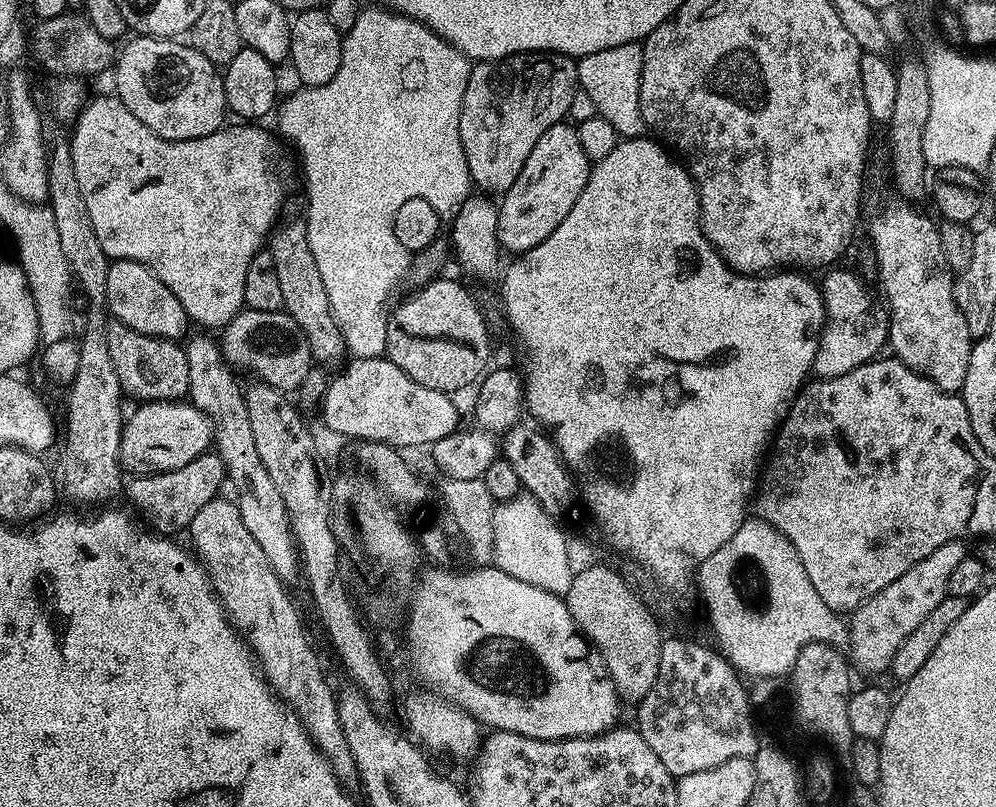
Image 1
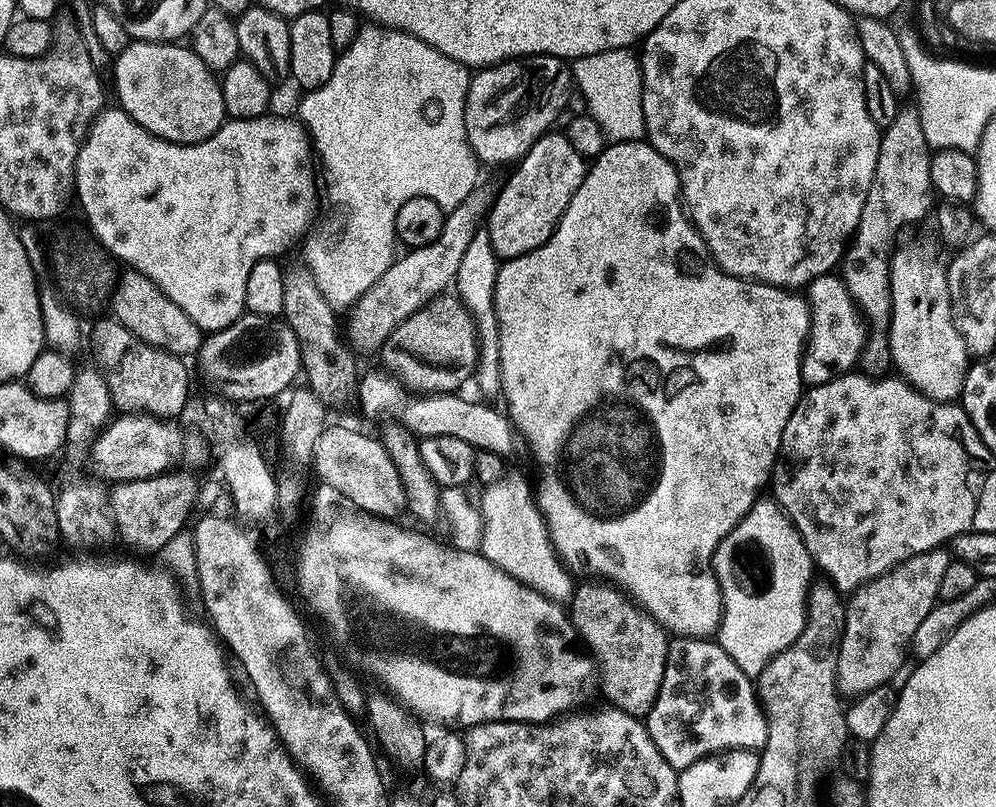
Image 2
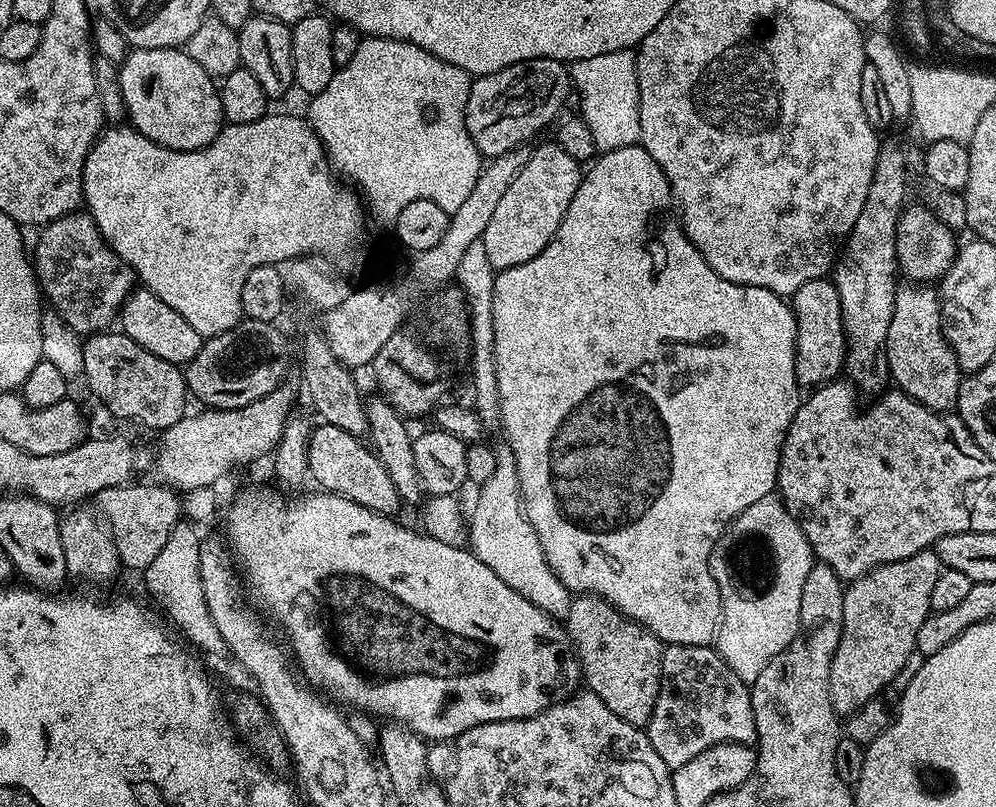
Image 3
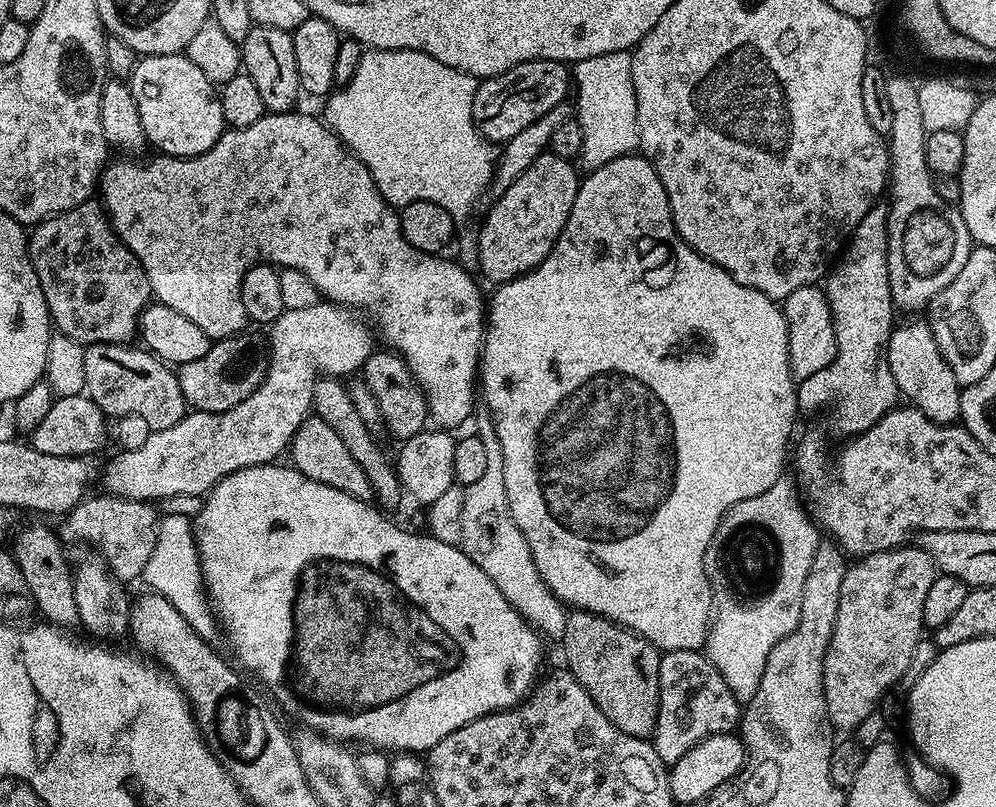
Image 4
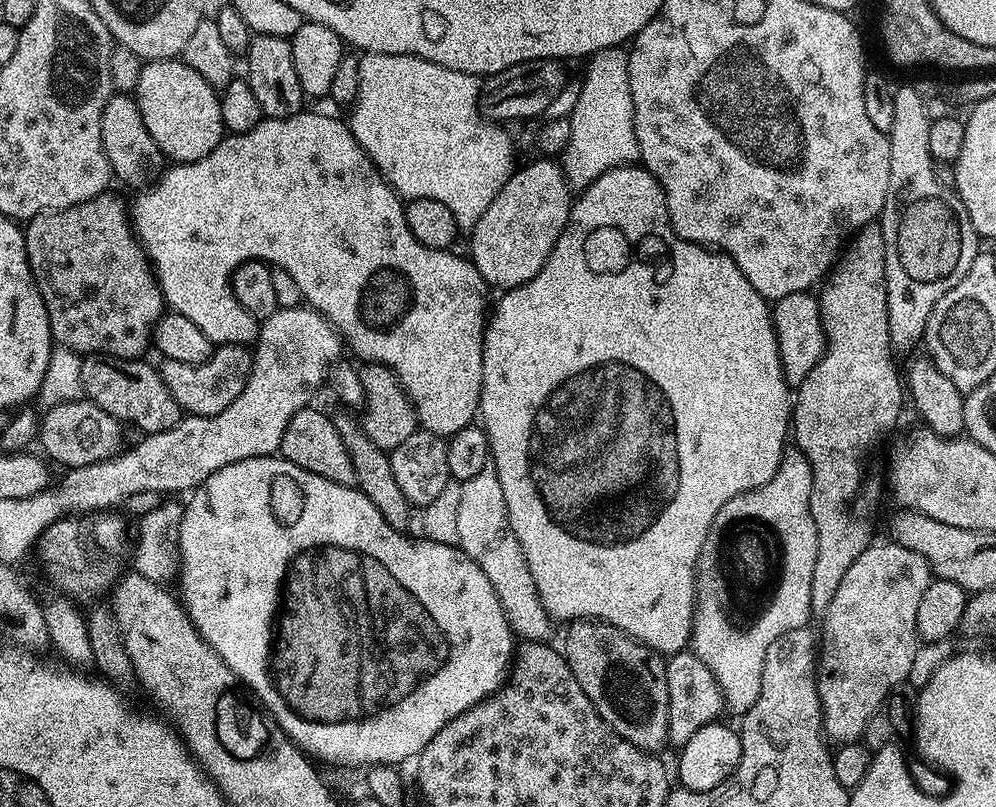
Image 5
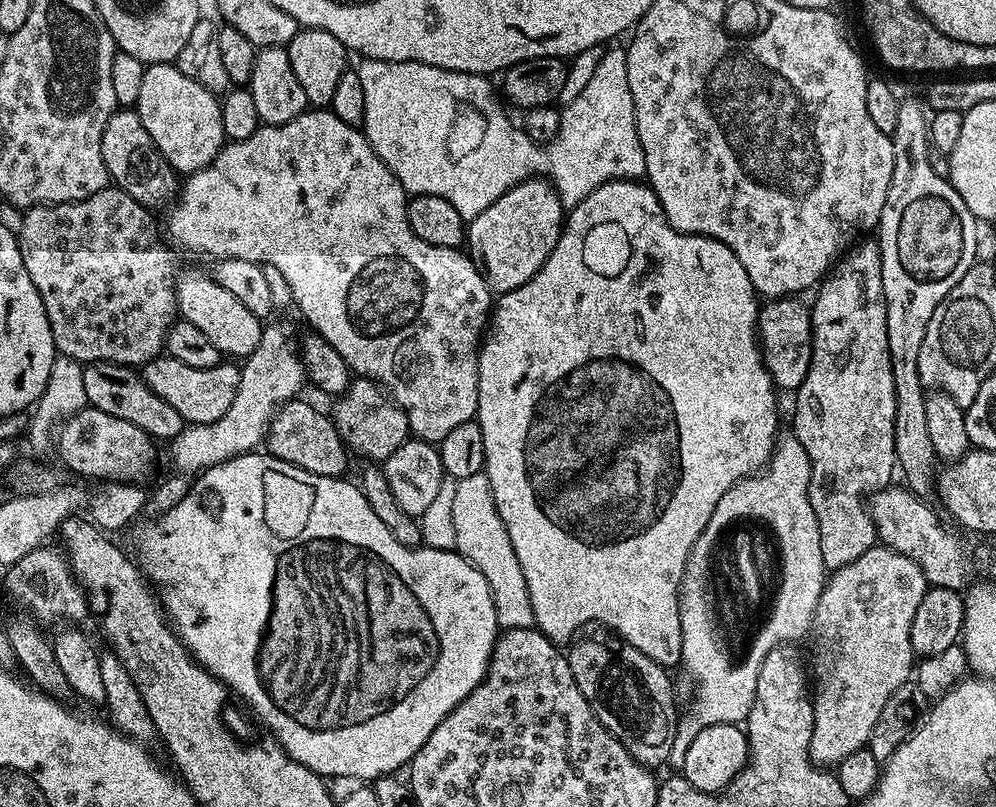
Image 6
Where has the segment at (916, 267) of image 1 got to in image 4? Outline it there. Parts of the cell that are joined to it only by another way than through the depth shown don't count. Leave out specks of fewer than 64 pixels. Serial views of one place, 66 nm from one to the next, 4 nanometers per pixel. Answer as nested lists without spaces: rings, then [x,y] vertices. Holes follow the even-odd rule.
[[[927,319],[912,320],[909,324],[897,323],[892,330],[892,336],[888,339],[888,361],[890,362],[890,374],[894,374],[894,382],[898,390],[905,397],[909,396],[911,407],[917,408],[926,418],[930,418],[939,424],[956,424],[960,420],[962,410],[962,398],[960,397],[962,386],[958,378],[954,378],[954,370],[942,358],[942,350],[938,350],[938,342],[932,333],[932,326]]]

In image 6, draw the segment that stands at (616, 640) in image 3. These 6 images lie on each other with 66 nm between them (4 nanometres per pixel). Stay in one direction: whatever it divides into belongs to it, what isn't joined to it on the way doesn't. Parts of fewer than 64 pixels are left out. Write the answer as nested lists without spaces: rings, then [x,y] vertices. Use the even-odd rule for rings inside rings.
[[[579,640],[566,652],[570,674],[574,674],[578,690],[582,690],[602,726],[606,726],[606,730],[610,730],[610,734],[614,734],[614,738],[618,738],[645,768],[656,770],[659,764],[667,765],[678,723],[669,669],[654,662],[654,658],[646,658],[637,648],[611,648],[600,640]]]

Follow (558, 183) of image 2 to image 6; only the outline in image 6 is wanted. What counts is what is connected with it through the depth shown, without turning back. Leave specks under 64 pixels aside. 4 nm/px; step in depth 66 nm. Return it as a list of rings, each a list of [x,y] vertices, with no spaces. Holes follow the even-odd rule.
[[[533,178],[515,184],[498,202],[486,206],[478,218],[467,221],[466,252],[478,274],[482,274],[488,291],[503,294],[530,282],[546,258],[550,258],[564,231],[565,219],[566,209],[555,188],[547,179]]]

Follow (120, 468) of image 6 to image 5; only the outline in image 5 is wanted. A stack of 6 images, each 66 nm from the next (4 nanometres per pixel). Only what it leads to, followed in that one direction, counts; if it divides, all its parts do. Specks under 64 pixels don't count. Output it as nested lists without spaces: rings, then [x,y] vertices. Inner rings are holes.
[[[81,398],[54,405],[43,413],[38,444],[44,447],[43,455],[49,461],[57,460],[64,464],[65,469],[90,466],[99,460],[110,460],[121,451],[120,428],[122,429],[121,421],[106,414],[106,410],[93,404],[91,400]]]

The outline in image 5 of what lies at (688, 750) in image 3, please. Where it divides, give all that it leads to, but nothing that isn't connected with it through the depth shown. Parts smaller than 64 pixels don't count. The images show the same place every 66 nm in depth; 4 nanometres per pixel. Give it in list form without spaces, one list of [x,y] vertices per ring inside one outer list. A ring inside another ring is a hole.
[[[691,650],[674,652],[666,660],[666,690],[670,694],[668,744],[682,746],[702,730],[702,726],[717,723],[725,715],[724,695],[714,674]]]

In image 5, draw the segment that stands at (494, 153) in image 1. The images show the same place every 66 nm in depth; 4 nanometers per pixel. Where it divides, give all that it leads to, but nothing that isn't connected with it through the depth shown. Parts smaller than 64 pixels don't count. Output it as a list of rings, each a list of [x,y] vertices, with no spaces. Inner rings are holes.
[[[531,60],[510,66],[497,76],[487,77],[480,89],[480,114],[489,122],[528,120],[531,116],[543,117],[550,102],[564,89],[565,65],[558,60]]]

